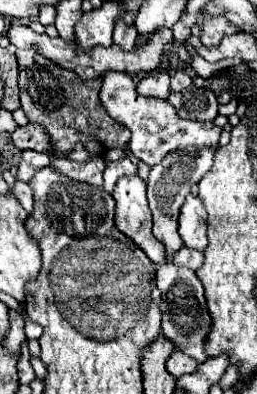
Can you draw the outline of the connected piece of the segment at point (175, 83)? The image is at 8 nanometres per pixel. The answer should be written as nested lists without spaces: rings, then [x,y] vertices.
[[[176,69],[176,71],[172,73],[170,87],[172,87],[172,91],[182,91],[182,89],[188,89],[188,87],[192,87],[192,77],[190,77],[184,69]]]

